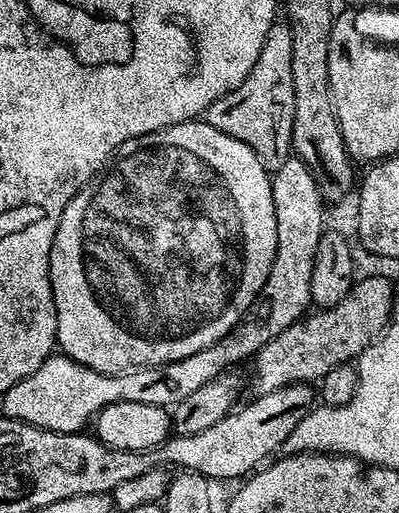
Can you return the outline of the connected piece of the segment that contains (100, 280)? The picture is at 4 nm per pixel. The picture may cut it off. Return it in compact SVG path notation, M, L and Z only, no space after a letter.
M206 119L186 120L184 124L174 124L162 128L160 132L150 132L132 140L126 140L115 152L113 159L99 175L92 178L84 188L65 206L57 234L53 238L49 274L53 302L57 314L57 334L55 339L62 355L73 358L98 372L129 372L132 368L155 368L159 364L177 362L213 346L249 310L253 298L265 286L273 258L277 250L277 214L273 210L273 190L267 167L237 138L229 138L221 130L209 126Z

